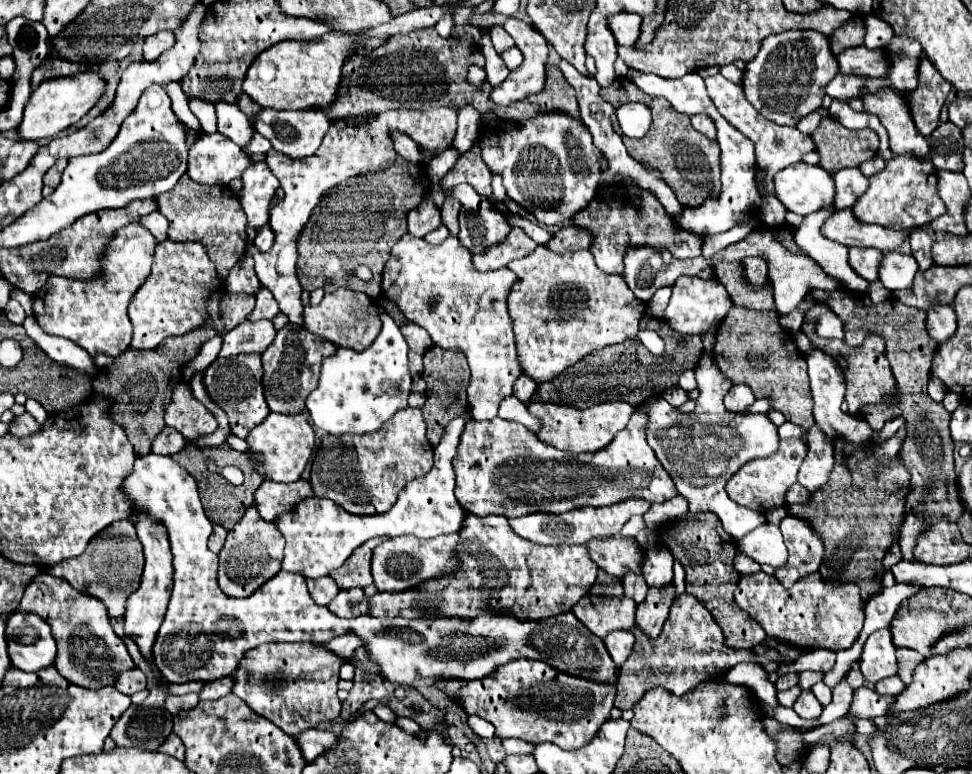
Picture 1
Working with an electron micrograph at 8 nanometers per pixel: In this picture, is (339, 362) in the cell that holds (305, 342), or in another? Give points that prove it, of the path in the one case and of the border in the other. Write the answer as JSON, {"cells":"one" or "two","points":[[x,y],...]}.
{"cells":"two","points":[[306,407],[307,396],[317,387],[322,361],[327,356],[332,356],[337,351],[337,347]]}

